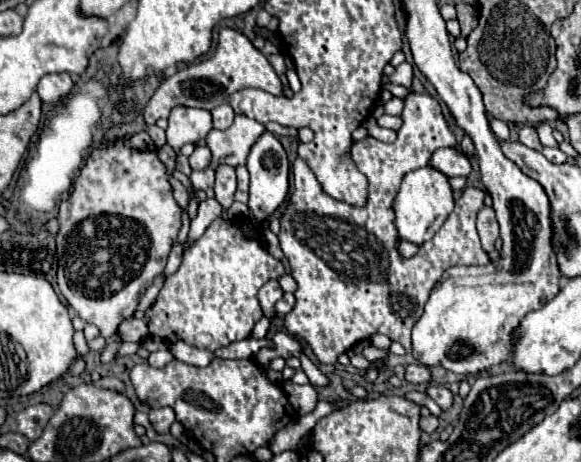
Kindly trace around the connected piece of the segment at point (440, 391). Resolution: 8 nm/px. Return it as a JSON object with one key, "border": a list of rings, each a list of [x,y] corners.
{"border":[[[429,386],[425,392],[441,406],[441,410],[451,408],[451,404],[453,404],[453,394],[451,394],[445,386]]]}

